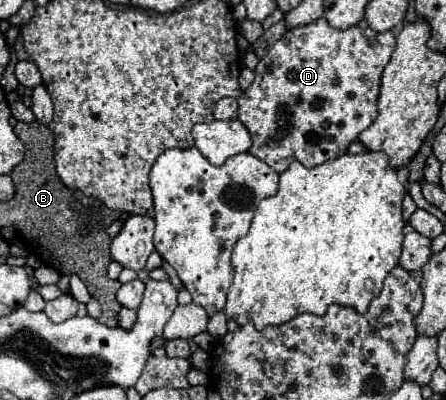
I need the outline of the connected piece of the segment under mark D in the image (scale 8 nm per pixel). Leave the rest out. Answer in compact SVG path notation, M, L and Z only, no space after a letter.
M318 18L316 22L308 24L308 26L298 26L298 28L292 28L288 30L270 50L268 54L258 62L254 74L254 82L252 86L242 92L242 96L238 98L238 120L248 128L254 144L252 148L248 150L252 156L264 160L272 170L276 170L278 174L282 174L290 164L292 160L298 160L302 166L318 166L318 164L324 164L326 160L334 160L342 154L348 152L348 146L358 140L360 132L366 130L368 126L372 126L372 122L376 120L376 114L378 114L378 108L376 108L376 102L378 102L378 94L380 94L380 78L382 78L382 72L386 68L386 64L390 62L390 56L394 52L394 46L396 46L396 40L394 40L394 34L392 32L374 32L372 28L360 28L360 26L352 26L352 28L346 28L346 30L336 30L328 24L326 18Z

